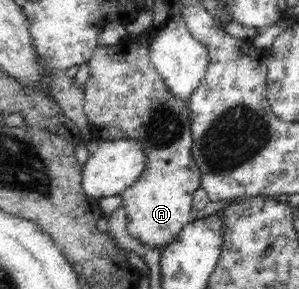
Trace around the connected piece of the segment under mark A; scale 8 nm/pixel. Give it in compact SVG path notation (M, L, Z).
M127 37L119 44L114 46L102 46L99 44L94 51L94 54L87 62L89 65L89 77L85 87L83 88L85 98L83 111L86 113L90 126L92 126L94 130L98 130L98 132L100 132L100 138L103 138L107 141L134 139L144 143L144 149L146 149L147 158L146 168L144 168L144 172L140 174L140 178L138 178L136 182L133 182L132 186L129 186L121 193L124 211L126 211L126 229L131 237L138 239L144 246L147 246L148 248L156 248L157 246L163 250L166 248L166 246L168 246L168 244L172 244L172 242L174 242L174 239L178 237L178 234L180 234L182 228L184 228L186 224L193 222L193 218L191 217L192 200L194 192L201 187L201 183L199 182L200 171L198 170L198 167L196 166L191 153L191 146L193 142L191 135L191 114L188 108L188 104L186 104L183 100L179 100L179 98L173 96L173 94L171 94L171 92L167 89L166 83L158 74L154 64L152 64L149 52L150 50L147 47L147 43L140 37Z

